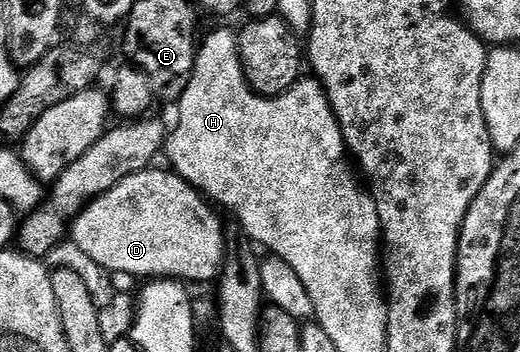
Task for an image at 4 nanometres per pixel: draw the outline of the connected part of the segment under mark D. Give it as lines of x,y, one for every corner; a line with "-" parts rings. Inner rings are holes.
146,169
131,177
123,177
123,181
115,185
115,189
88,203
71,224
71,242
109,273
118,271
121,275
176,279
189,285
212,284
220,280
221,271
225,268
227,234
225,235
220,221
217,220
218,212
187,180
181,179
172,170
157,170

